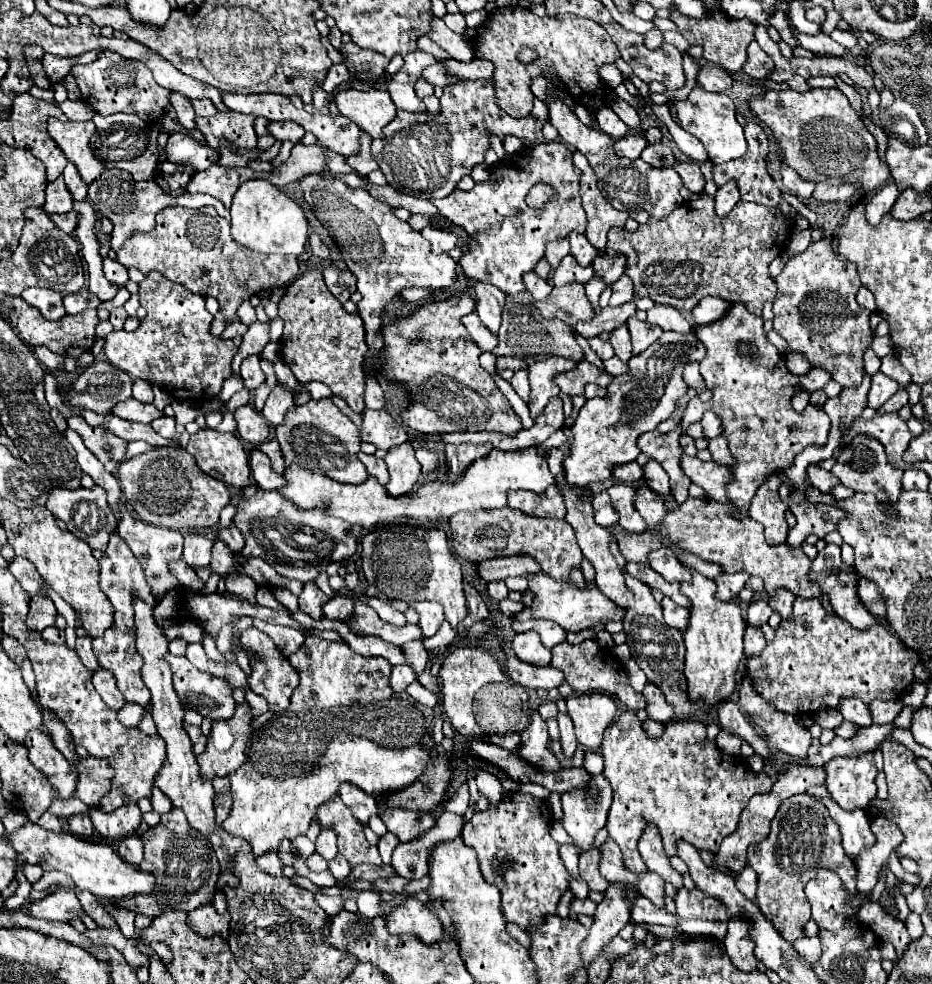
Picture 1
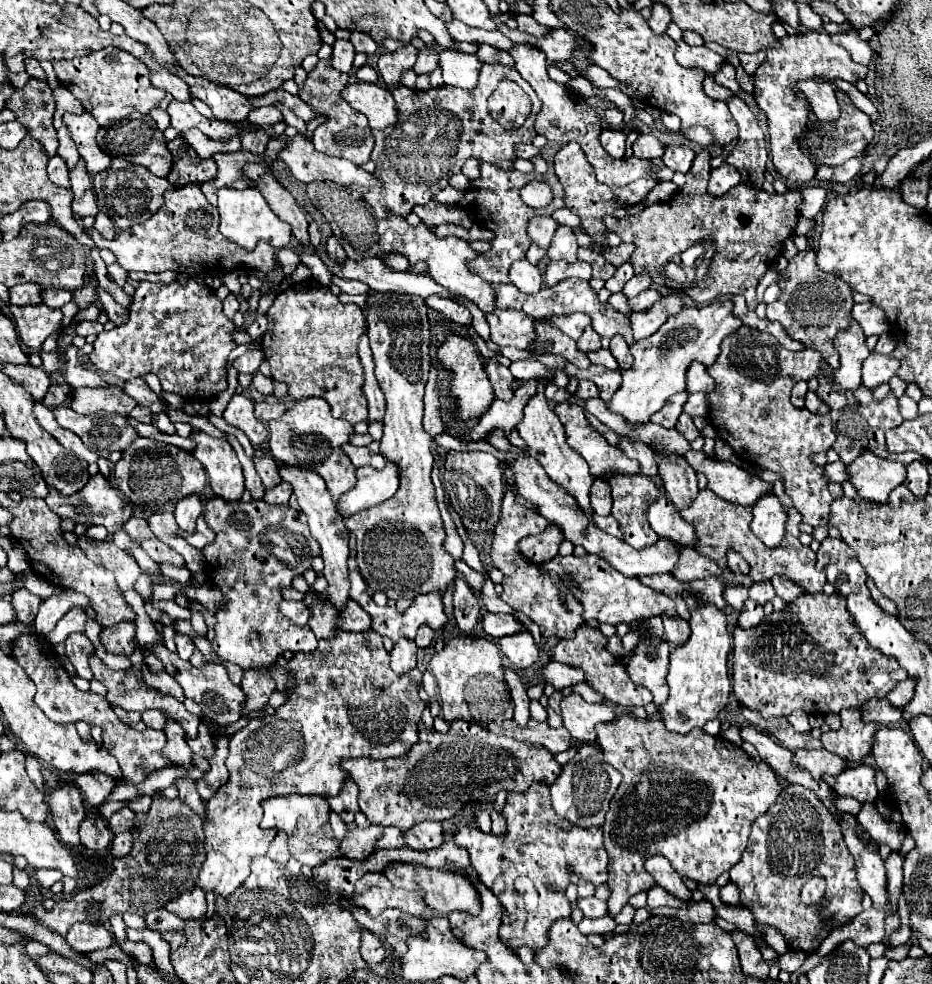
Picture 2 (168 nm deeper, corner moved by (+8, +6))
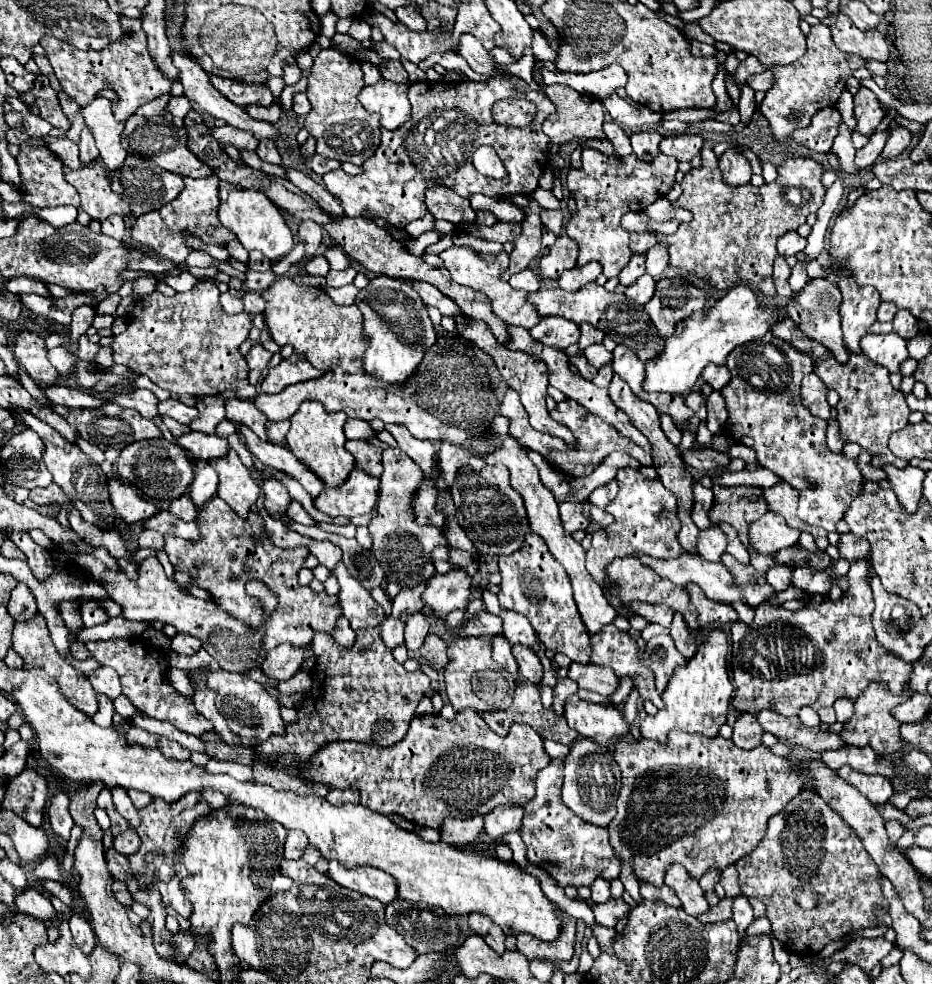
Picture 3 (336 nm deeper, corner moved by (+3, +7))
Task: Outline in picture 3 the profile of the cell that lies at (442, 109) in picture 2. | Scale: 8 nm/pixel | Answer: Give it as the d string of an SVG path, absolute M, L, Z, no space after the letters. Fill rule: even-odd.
M495 76L487 82L469 80L469 82L461 82L461 84L459 82L445 84L445 82L429 82L429 80L415 82L409 86L409 102L413 106L411 120L405 122L403 126L399 126L397 130L385 130L385 128L381 130L381 144L379 144L377 152L363 164L363 174L349 176L343 170L333 170L323 176L325 188L341 202L347 216L359 216L363 212L363 208L369 208L369 210L373 210L375 216L385 218L389 224L393 224L397 228L405 228L409 222L423 218L427 214L427 208L423 206L423 194L431 186L451 188L455 194L459 194L463 198L469 198L471 194L477 194L477 192L491 196L491 198L509 198L515 194L529 196L537 190L539 174L547 168L547 144L549 144L549 138L541 132L541 124L549 114L555 112L555 106L545 94L533 90L523 78ZM501 98L533 100L537 104L535 120L523 130L505 128L505 126L495 124L491 118L491 106L495 100L501 100ZM483 144L493 146L497 150L497 154L503 160L503 166L507 170L507 178L493 180L493 178L479 174L473 168L471 156Z

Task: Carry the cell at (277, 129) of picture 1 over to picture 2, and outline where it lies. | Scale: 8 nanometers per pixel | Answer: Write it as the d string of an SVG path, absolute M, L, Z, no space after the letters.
M276 107L252 109L248 115L248 123L254 123L254 125L274 125L278 121L282 121L282 113Z

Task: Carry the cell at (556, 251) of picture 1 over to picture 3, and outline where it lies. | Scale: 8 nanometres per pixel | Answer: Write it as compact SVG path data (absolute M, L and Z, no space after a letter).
M543 210L541 212L541 222L555 236L561 236L561 232L563 232L563 212L561 210Z

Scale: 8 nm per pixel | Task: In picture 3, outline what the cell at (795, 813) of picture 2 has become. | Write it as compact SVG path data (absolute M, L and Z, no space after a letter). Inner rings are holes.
M803 790L789 800L787 808L769 818L765 838L759 846L735 864L739 872L739 888L747 898L757 898L767 908L767 918L773 926L773 936L781 940L791 952L799 956L811 956L823 950L833 940L839 940L845 932L875 928L877 920L873 916L873 906L887 906L879 886L879 868L873 858L865 852L859 836L835 814L823 798L813 790ZM799 886L811 888L817 896L817 904L811 910L801 908L795 902L795 890Z

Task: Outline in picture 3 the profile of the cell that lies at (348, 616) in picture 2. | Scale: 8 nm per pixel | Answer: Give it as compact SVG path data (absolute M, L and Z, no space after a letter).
M385 616L381 622L379 622L379 628L381 628L381 640L389 646L389 648L395 648L397 644L403 644L403 622L399 622L395 616Z

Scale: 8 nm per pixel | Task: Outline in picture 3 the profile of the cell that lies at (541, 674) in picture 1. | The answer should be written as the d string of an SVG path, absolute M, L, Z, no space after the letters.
M575 662L569 664L567 678L577 682L579 688L597 692L601 696L609 696L619 684L619 680L615 678L615 672L611 668L591 666L591 664L575 664Z

